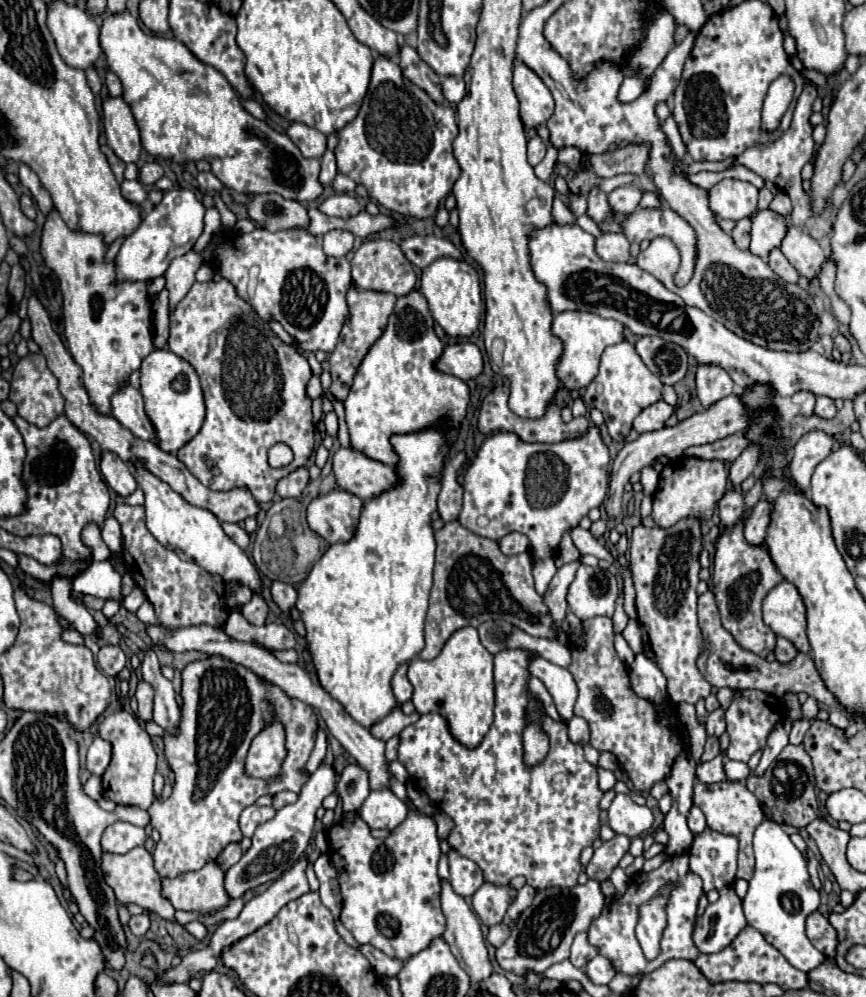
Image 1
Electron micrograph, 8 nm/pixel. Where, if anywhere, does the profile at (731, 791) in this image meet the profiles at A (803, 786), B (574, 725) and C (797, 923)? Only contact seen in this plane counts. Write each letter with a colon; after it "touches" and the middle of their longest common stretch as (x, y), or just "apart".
A: touches (756, 797)
B: apart
C: touches (753, 849)

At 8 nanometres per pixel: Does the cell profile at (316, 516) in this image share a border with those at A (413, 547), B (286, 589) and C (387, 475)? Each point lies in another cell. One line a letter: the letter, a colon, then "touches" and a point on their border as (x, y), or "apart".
A: touches (355, 529)
B: apart
C: touches (349, 492)

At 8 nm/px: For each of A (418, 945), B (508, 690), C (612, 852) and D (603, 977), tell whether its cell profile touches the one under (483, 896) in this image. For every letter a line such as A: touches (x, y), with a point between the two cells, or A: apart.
A: apart
B: touches (496, 884)
C: apart
D: apart

